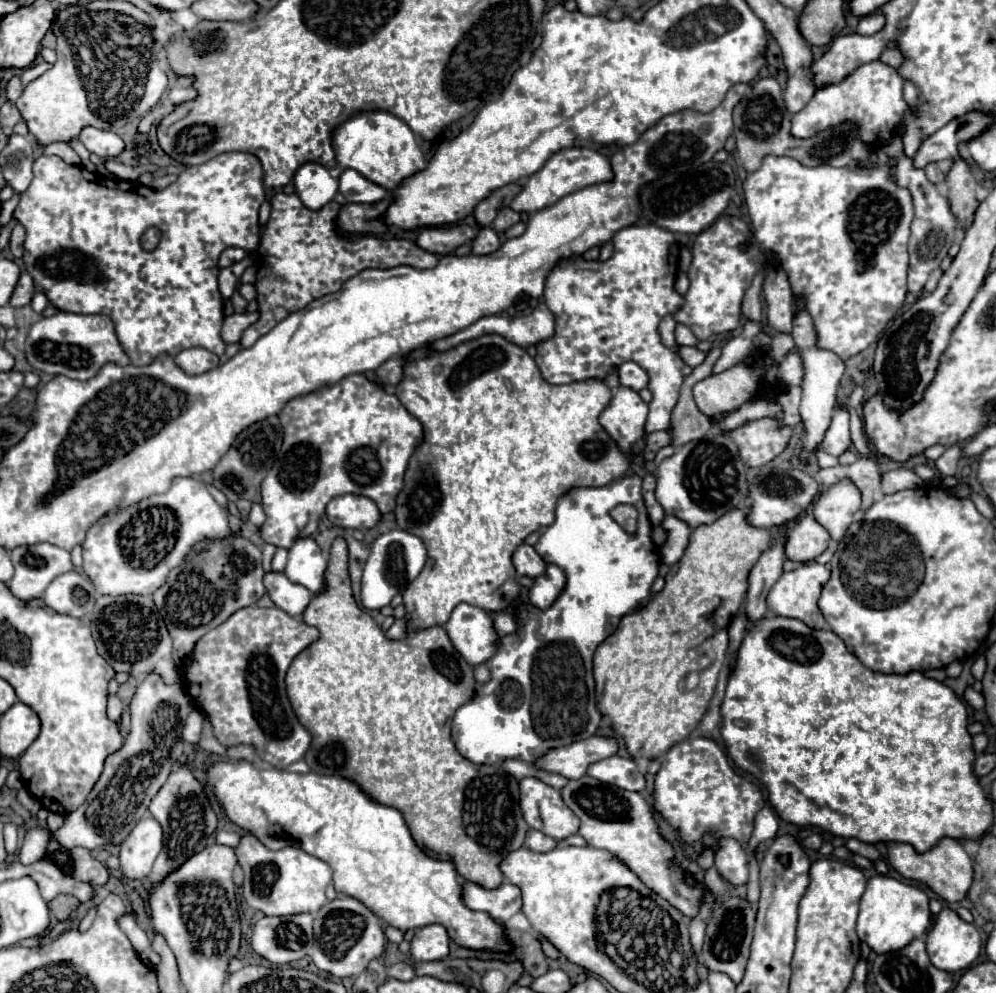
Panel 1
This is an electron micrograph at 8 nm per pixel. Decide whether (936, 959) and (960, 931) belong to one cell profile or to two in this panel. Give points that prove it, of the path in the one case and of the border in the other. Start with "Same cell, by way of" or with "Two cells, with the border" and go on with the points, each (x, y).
Same cell, by way of (942, 964)

